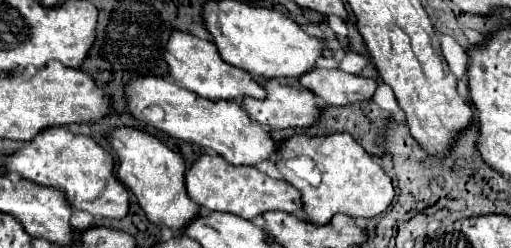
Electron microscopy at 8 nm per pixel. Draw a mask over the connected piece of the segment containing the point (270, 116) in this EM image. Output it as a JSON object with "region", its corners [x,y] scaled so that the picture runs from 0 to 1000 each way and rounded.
{"region":[[[528,319],[517,335],[517,359],[524,375],[524,391],[517,407],[501,407],[481,391],[474,407],[477,448],[505,496],[524,504],[532,520],[603,520],[611,512],[622,472],[630,464],[630,431],[618,415],[614,375],[603,367],[591,335],[583,335],[583,319]]]}

